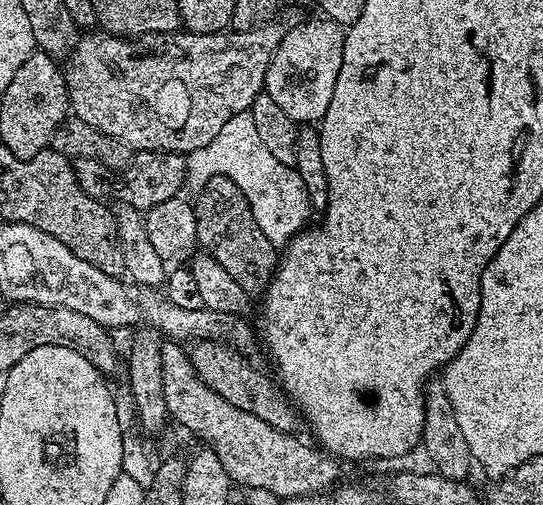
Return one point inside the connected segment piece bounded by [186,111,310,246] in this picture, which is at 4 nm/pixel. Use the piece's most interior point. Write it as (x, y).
(273, 190)

